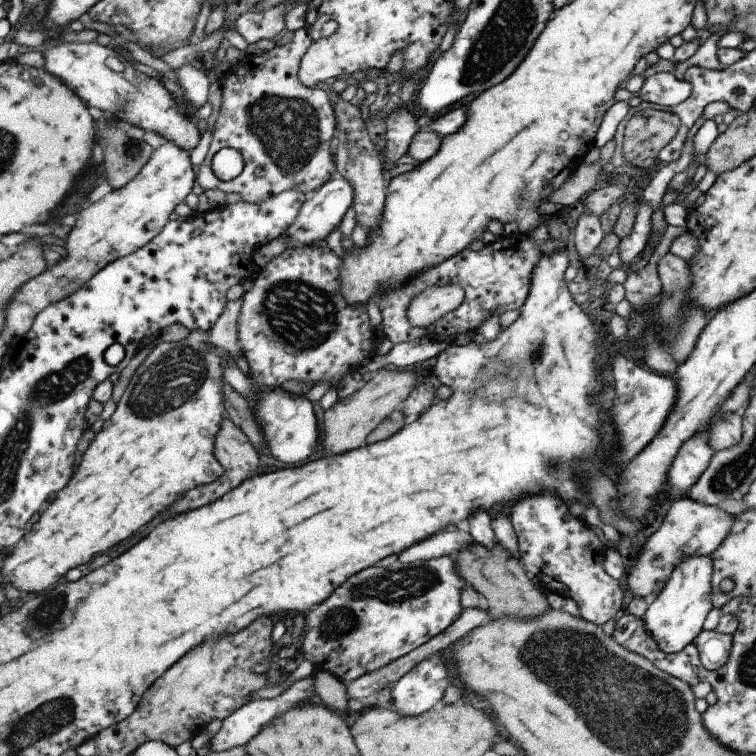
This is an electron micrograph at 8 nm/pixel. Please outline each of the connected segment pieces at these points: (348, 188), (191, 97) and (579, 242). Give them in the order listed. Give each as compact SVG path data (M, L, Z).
M338 175L326 186L309 195L298 220L288 228L288 232L282 238L287 238L290 246L314 246L317 241L326 240L334 230L340 230L355 202L356 188L354 188L354 184Z
M186 64L184 68L176 70L176 68L171 67L173 71L176 72L176 77L178 84L184 90L184 94L187 96L187 102L194 108L199 109L204 104L210 102L210 90L212 90L212 80L210 76L206 74L205 69L199 64Z
M582 213L574 226L573 248L578 256L588 258L604 238L599 217Z

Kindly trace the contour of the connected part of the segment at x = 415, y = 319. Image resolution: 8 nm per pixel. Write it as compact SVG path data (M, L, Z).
M458 284L430 286L417 295L410 306L410 320L414 326L430 326L446 314L458 310L466 300L466 290Z

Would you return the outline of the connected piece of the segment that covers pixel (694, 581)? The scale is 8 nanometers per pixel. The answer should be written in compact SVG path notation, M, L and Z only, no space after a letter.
M709 556L686 558L674 568L664 590L649 601L641 620L646 632L656 640L658 650L662 650L664 654L680 652L685 646L692 644L703 631L702 624L713 608L712 574L714 568Z

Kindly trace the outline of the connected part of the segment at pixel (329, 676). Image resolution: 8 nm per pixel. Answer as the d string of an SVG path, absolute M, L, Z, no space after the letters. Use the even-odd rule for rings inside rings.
M316 669L312 675L316 678L316 690L320 697L330 708L344 710L350 708L350 698L347 684L333 672Z

